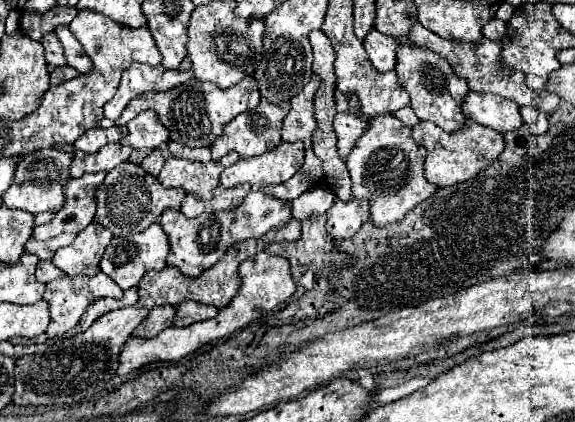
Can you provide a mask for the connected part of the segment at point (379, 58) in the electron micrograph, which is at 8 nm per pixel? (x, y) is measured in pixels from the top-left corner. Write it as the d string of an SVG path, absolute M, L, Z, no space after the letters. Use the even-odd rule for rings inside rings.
M375 28L365 36L363 46L369 54L371 64L385 72L385 70L393 70L395 68L395 52L397 52L397 42L395 38L383 36L381 32L377 32Z

